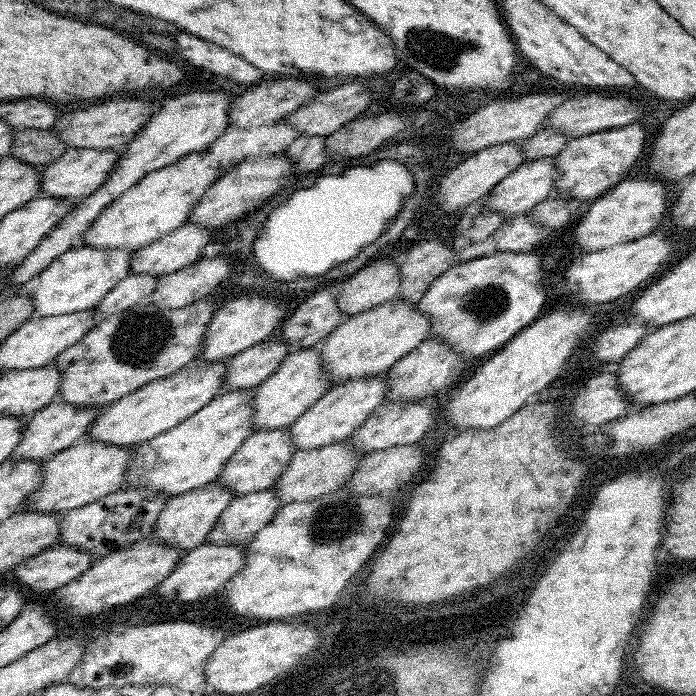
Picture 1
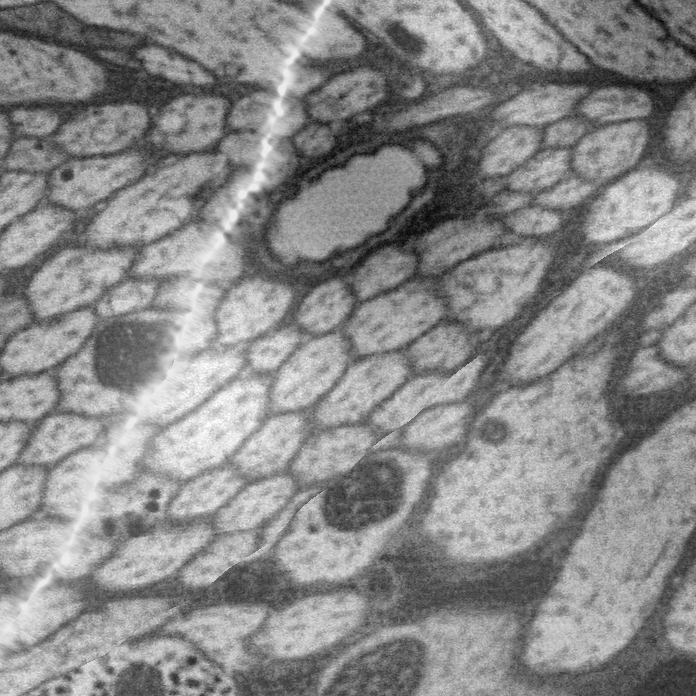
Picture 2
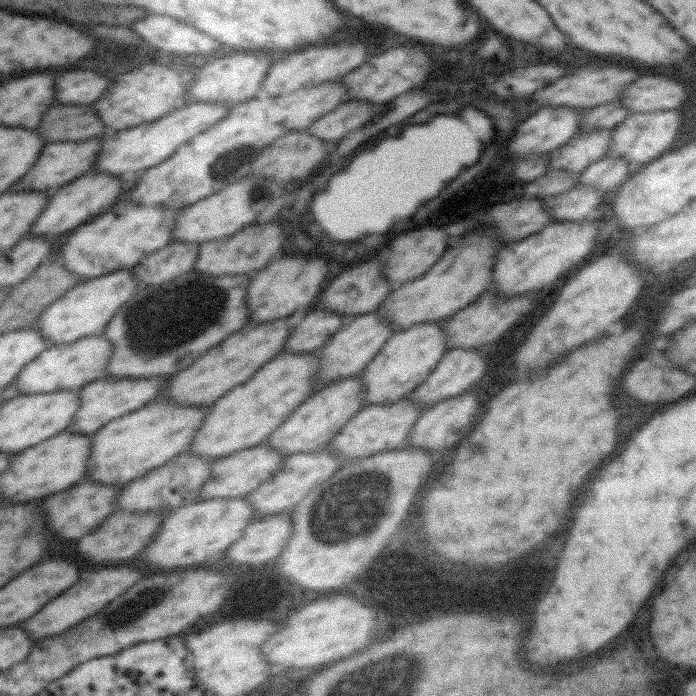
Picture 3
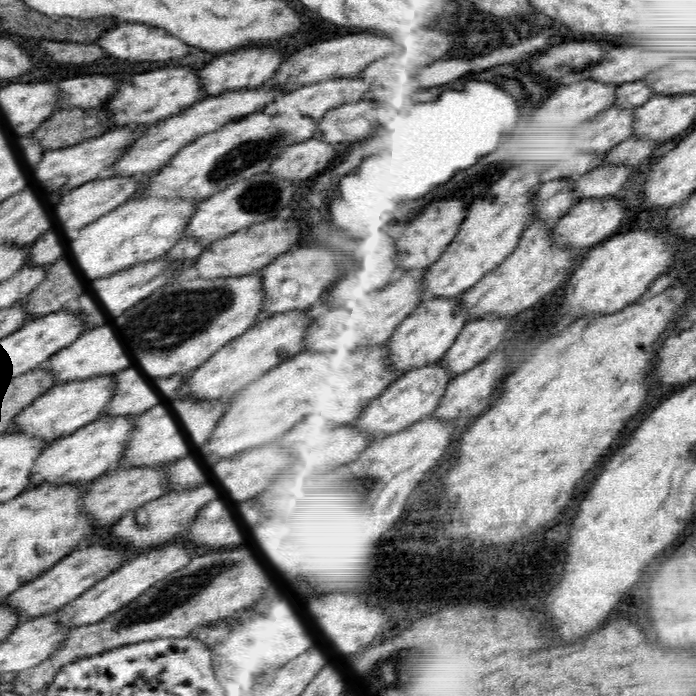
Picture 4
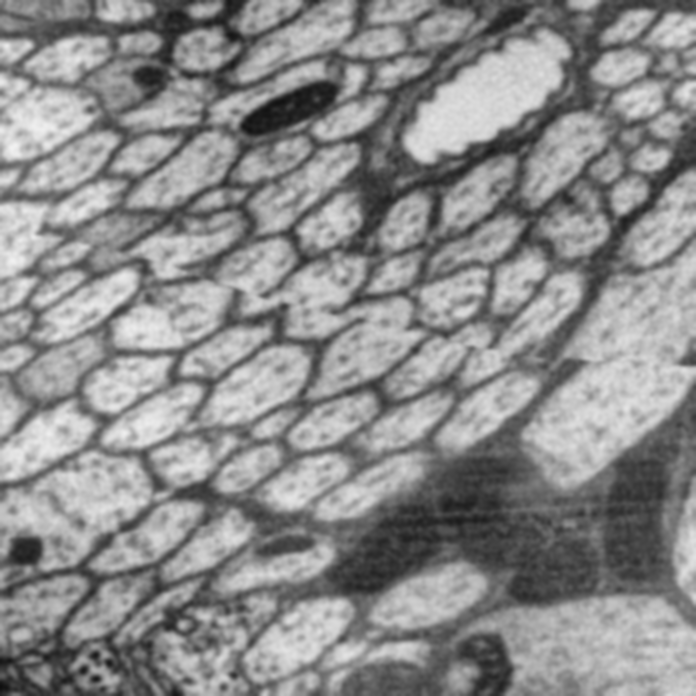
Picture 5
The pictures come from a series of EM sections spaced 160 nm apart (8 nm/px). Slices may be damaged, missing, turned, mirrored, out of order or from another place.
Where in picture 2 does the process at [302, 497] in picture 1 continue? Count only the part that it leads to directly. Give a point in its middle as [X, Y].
[339, 452]

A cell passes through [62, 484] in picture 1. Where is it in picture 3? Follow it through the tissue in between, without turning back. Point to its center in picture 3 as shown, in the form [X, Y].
[145, 440]

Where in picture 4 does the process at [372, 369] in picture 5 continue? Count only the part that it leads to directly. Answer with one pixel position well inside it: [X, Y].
[260, 414]

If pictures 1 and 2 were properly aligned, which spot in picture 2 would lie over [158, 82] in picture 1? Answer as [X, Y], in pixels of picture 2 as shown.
[138, 102]

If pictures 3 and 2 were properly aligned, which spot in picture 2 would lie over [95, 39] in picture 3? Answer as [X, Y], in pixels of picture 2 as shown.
[75, 59]

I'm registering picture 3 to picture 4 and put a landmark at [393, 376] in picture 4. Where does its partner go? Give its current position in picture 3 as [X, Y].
[398, 380]

